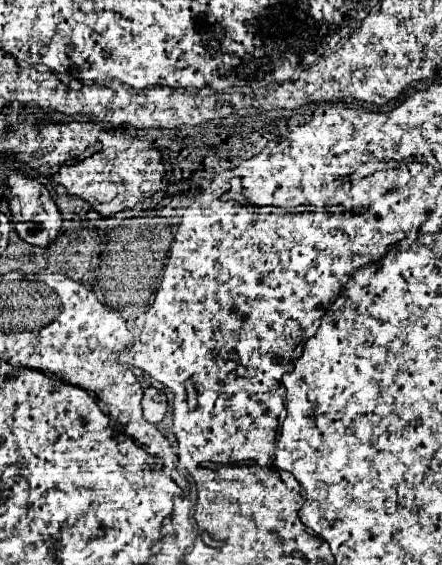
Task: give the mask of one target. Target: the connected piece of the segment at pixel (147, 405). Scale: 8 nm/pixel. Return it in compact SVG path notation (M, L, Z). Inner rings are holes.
M155 387L145 389L145 395L143 395L143 413L145 413L145 419L149 423L157 425L165 417L165 411L167 411L167 397L165 397L165 393L155 389Z

